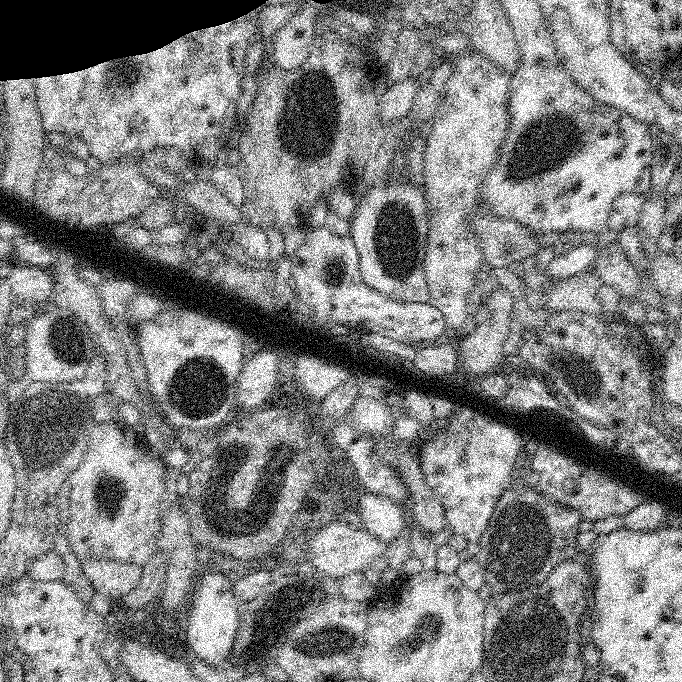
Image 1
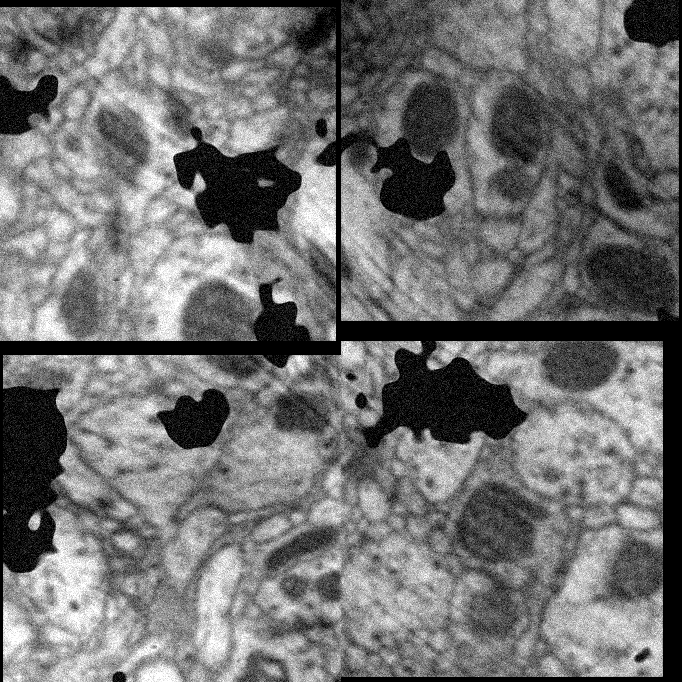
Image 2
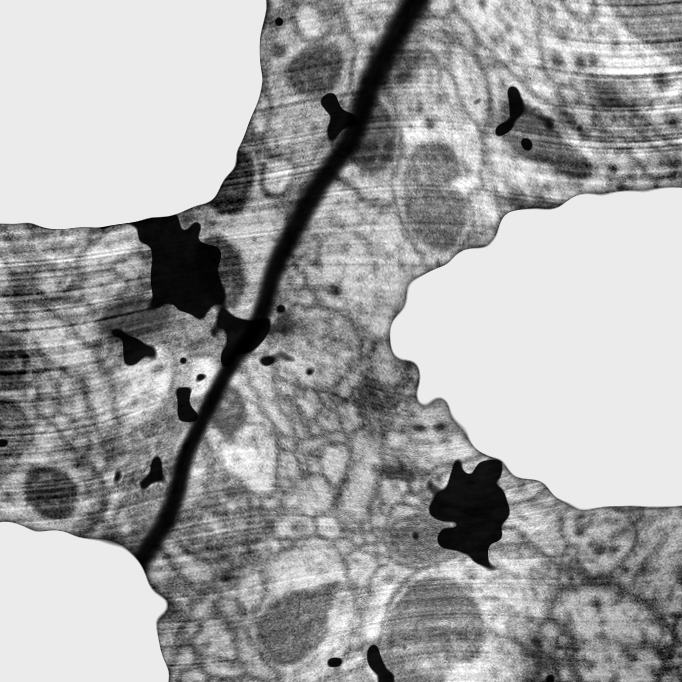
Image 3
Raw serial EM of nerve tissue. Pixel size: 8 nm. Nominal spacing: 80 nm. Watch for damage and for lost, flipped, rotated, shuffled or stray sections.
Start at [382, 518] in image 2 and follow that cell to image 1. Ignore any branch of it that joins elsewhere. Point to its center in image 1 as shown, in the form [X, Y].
[384, 517]

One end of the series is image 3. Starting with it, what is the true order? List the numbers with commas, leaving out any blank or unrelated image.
3, 1, 2

